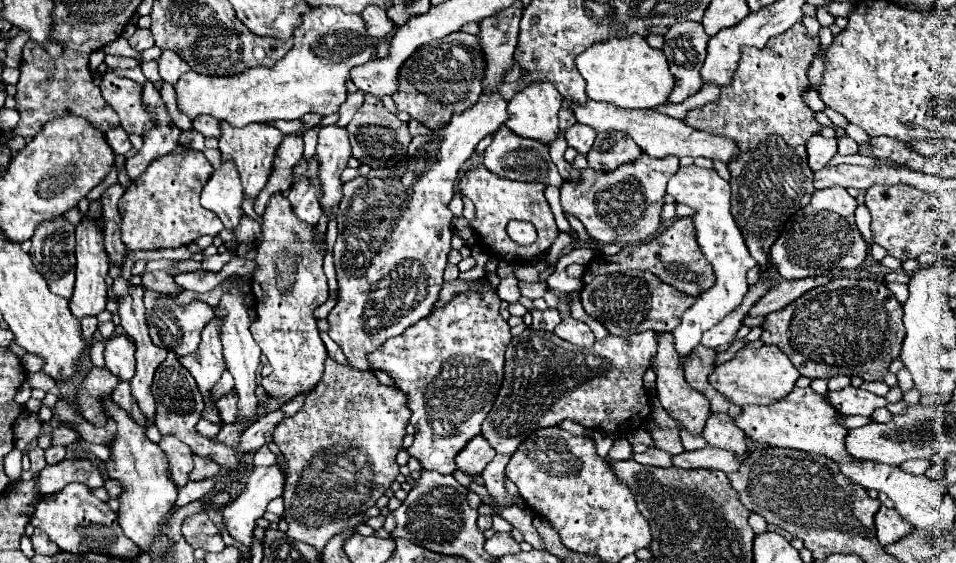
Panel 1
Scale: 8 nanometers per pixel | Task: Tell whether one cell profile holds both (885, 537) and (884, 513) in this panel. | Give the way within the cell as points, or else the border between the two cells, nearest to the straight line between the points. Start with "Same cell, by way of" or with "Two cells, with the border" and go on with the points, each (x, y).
Same cell, by way of (889, 525)

